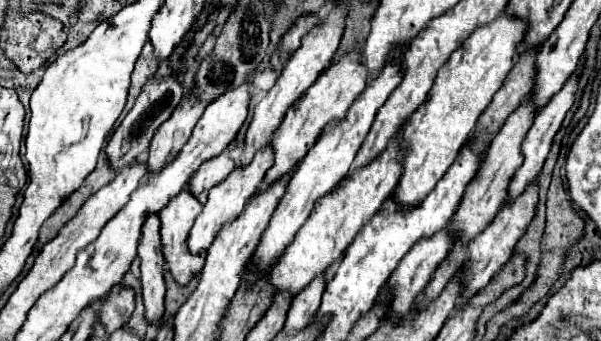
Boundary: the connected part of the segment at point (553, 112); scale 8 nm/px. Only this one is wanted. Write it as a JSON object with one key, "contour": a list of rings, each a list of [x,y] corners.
{"contour":[[[574,73],[574,77],[570,77],[570,81],[566,81],[566,85],[562,87],[562,93],[556,93],[552,99],[550,99],[550,105],[546,105],[546,109],[542,109],[536,119],[534,119],[534,125],[530,127],[524,143],[522,143],[522,165],[518,167],[518,171],[514,173],[512,181],[510,181],[510,189],[508,189],[508,199],[514,199],[518,195],[524,193],[524,189],[538,177],[538,173],[542,171],[542,165],[544,165],[544,159],[548,157],[548,151],[550,151],[550,145],[552,145],[552,139],[554,135],[558,133],[568,109],[572,107],[574,103],[574,93],[576,93],[576,85],[578,85],[578,73]]]}

